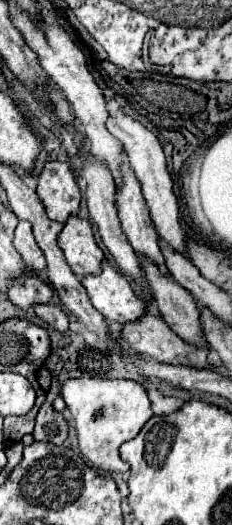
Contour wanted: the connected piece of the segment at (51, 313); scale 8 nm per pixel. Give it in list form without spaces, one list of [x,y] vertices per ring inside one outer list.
[[[46,304],[46,306],[36,306],[36,316],[42,318],[48,326],[52,326],[58,332],[68,332],[68,316],[66,312],[56,306],[56,304]]]

